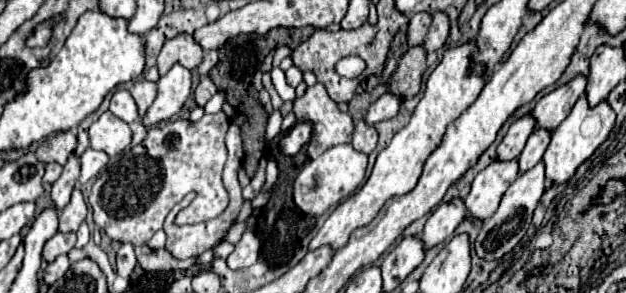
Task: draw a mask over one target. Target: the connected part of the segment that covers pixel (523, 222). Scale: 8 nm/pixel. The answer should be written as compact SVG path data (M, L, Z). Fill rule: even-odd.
M539 162L531 170L523 172L509 186L509 190L505 192L497 212L483 222L483 228L481 228L481 232L475 240L475 252L485 260L499 260L503 254L513 250L513 246L517 246L519 240L525 236L525 232L531 224L533 210L539 204L539 198L543 196L543 192L545 192L545 166L543 166L543 162Z

